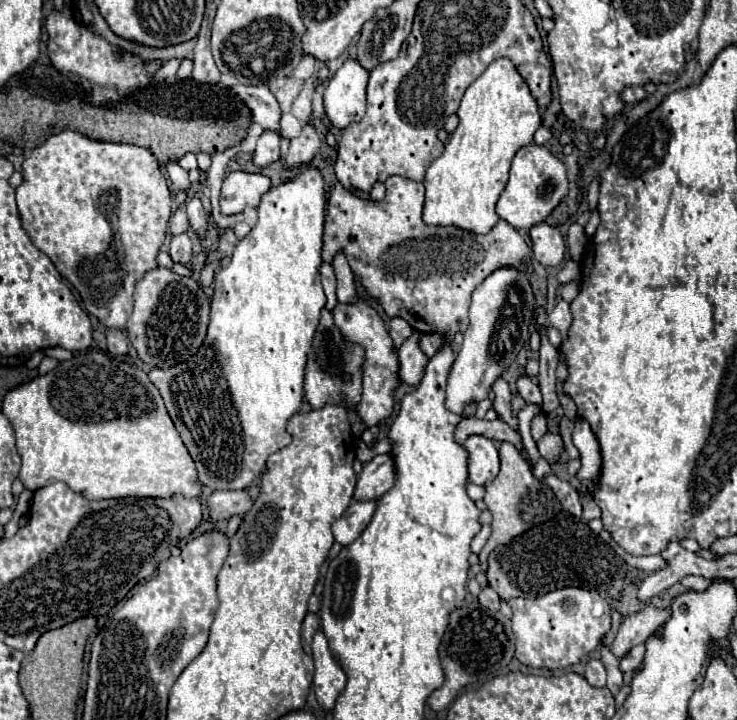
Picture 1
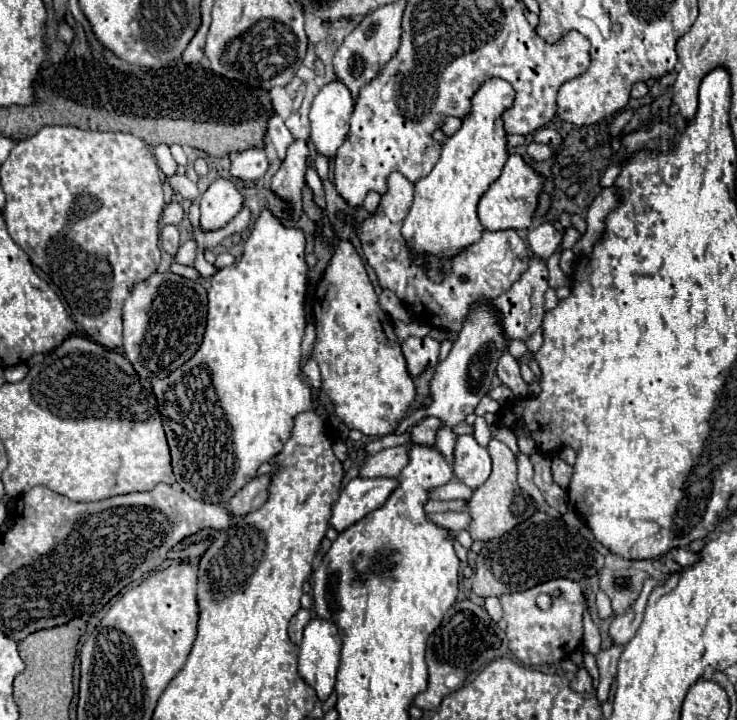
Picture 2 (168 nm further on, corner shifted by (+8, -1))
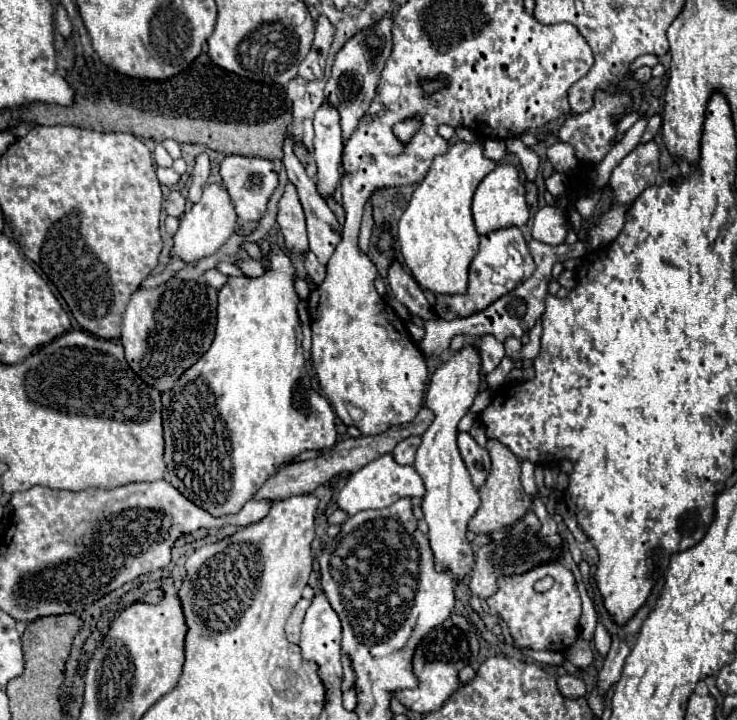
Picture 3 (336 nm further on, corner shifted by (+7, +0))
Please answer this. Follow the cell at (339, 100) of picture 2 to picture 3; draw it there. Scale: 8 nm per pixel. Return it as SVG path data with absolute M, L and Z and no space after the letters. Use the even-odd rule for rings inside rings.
M327 101L315 111L313 119L315 127L315 151L313 157L317 161L317 189L321 197L333 195L341 173L341 151L343 151L343 137L341 137L341 123L339 113Z

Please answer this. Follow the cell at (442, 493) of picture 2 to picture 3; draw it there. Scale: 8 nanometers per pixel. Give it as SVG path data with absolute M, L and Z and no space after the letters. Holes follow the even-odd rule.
M389 453L371 461L369 465L351 475L347 485L341 489L337 497L337 505L347 515L355 515L365 509L385 509L401 497L423 497L423 495L425 495L425 485L421 481L421 475L413 467L397 465Z

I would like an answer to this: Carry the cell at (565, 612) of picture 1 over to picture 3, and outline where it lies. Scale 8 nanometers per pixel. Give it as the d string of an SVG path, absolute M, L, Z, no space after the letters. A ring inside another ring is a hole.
M549 563L531 569L523 575L499 577L499 589L487 599L489 607L505 621L509 633L517 647L533 651L559 651L565 653L579 637L579 617L581 617L581 597L577 591L577 581L569 569L561 563ZM551 575L555 579L553 587L545 593L533 589L535 581Z

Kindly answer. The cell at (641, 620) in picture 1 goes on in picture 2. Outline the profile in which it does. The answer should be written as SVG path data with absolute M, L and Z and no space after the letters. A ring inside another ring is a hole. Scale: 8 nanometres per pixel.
M614 644L608 650L602 650L600 654L596 654L596 664L600 670L600 684L596 688L596 698L600 704L604 704L608 700L610 686L612 686L612 680L616 676L616 666L618 666L620 654L622 654L622 646L614 646Z

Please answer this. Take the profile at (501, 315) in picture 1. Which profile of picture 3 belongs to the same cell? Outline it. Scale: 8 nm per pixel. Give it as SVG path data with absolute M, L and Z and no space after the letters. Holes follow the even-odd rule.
M465 345L447 363L443 363L431 377L425 407L435 413L435 421L429 425L429 429L421 437L421 445L417 449L417 459L415 459L415 469L423 477L423 483L425 483L425 489L427 489L421 509L423 509L427 525L429 525L429 543L431 543L431 549L433 549L433 555L435 555L435 569L437 571L449 569L455 575L457 581L461 581L473 567L473 549L471 549L471 543L465 539L465 533L467 533L469 519L475 515L475 511L481 503L479 493L473 487L469 471L467 471L467 467L465 467L465 463L459 455L459 449L457 449L457 433L459 433L457 423L465 417L465 413L473 405L473 399L479 393L479 387L481 387L481 353L473 345Z

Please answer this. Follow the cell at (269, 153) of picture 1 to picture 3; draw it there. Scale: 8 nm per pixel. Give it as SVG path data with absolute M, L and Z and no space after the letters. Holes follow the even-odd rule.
M227 155L221 163L221 177L223 185L229 191L235 211L237 211L237 223L239 223L239 233L249 233L257 227L259 217L263 215L267 201L271 193L277 187L277 171L269 159L263 157L243 157L243 155Z

